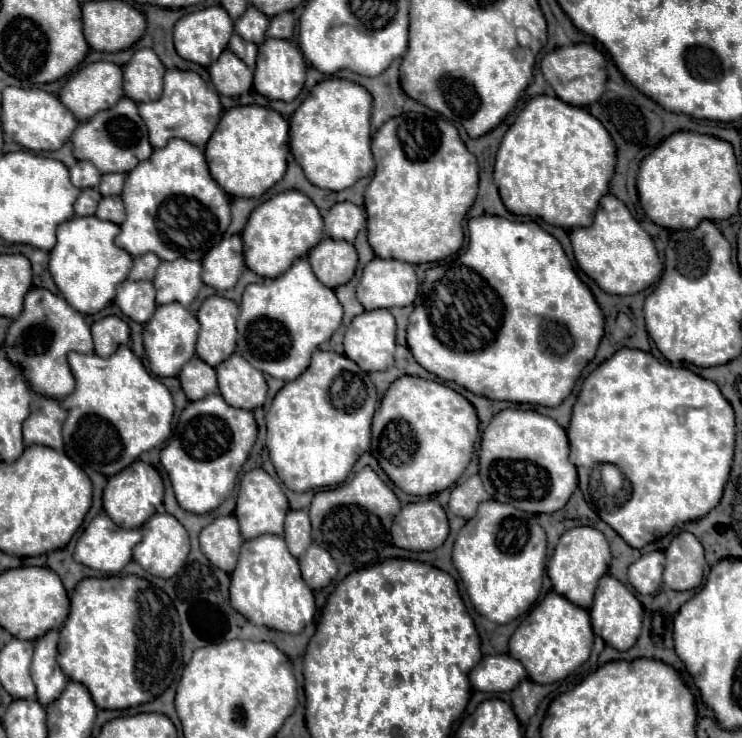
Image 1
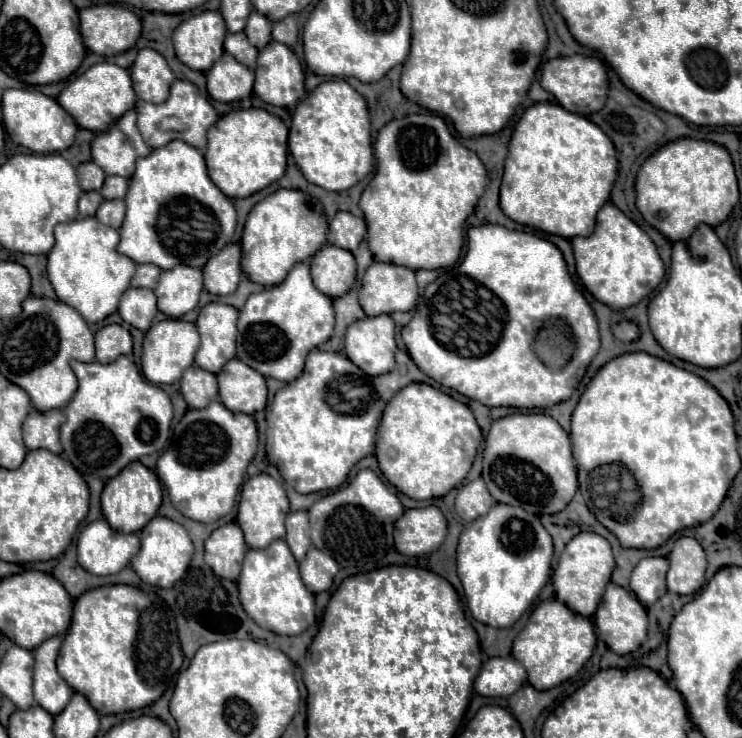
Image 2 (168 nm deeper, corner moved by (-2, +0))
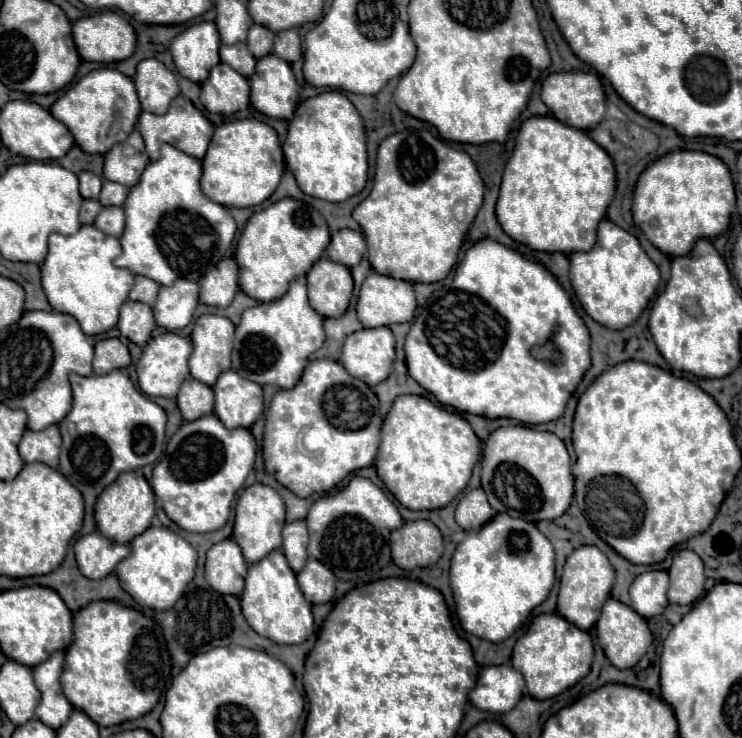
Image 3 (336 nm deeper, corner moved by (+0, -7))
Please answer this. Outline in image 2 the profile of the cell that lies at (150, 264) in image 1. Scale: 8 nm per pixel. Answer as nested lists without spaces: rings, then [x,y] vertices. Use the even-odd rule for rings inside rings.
[[[139,264],[137,272],[135,272],[133,280],[131,280],[131,286],[135,286],[135,288],[151,288],[153,290],[157,286],[159,274],[161,274],[161,270],[155,264]]]

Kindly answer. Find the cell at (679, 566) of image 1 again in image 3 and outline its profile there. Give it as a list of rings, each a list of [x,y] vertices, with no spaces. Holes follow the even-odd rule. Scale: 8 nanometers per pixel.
[[[683,549],[673,557],[673,565],[669,569],[671,585],[669,585],[669,603],[689,605],[701,593],[705,585],[703,561],[695,551]]]

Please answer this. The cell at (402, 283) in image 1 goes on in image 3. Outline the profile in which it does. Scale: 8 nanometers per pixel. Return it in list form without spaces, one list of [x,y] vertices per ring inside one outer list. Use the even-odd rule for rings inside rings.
[[[371,273],[357,297],[357,317],[363,327],[383,327],[413,321],[417,301],[413,283]]]

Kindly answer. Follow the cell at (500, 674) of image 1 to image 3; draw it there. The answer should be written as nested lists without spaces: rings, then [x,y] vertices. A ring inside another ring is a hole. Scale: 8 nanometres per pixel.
[[[511,665],[483,667],[477,685],[469,693],[469,701],[489,713],[511,711],[525,693],[525,679]]]

